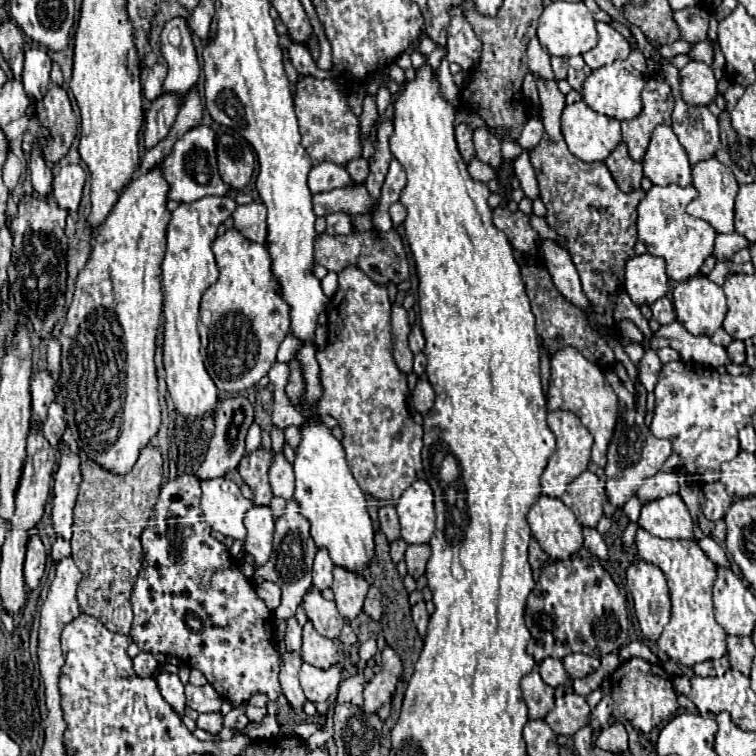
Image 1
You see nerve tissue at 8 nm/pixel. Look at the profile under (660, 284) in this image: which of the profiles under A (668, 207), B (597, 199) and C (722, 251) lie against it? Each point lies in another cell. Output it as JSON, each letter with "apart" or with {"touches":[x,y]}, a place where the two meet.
{"A":{"touches":[665,264]},"B":{"touches":[624,269]},"C":"apart"}

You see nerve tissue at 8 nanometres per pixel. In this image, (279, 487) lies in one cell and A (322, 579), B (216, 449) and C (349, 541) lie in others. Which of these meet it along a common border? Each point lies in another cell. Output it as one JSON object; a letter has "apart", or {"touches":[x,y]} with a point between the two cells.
{"A":"apart","B":"apart","C":{"touches":[294,481]}}

